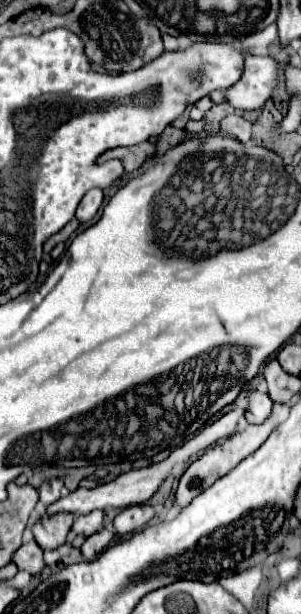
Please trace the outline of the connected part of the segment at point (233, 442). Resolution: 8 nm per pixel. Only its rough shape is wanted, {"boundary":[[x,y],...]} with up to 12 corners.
{"boundary":[[272,417],[248,425],[192,461],[174,505],[198,493],[254,453],[274,429]]}

